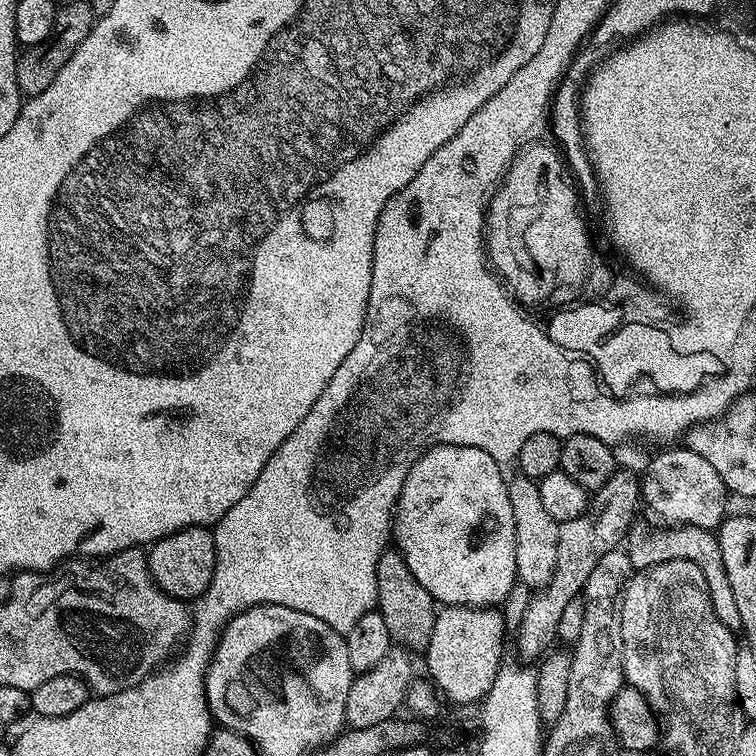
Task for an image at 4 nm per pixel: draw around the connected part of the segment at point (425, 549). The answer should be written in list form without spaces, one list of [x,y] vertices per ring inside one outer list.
[[[439,444],[430,450],[426,450],[414,462],[406,476],[406,482],[402,482],[402,494],[396,499],[394,509],[394,544],[395,547],[406,558],[406,566],[430,590],[430,594],[436,600],[437,605],[447,606],[457,604],[458,606],[470,606],[471,608],[490,608],[503,605],[510,590],[515,586],[517,579],[515,564],[515,526],[513,507],[510,506],[510,494],[508,493],[509,481],[500,473],[501,465],[486,450],[478,446],[454,446],[453,444]]]

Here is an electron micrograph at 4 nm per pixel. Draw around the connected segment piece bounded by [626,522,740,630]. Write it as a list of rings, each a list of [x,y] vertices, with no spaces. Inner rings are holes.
[[[643,522],[632,525],[632,529],[628,532],[626,551],[633,569],[639,570],[650,566],[658,566],[662,562],[670,562],[671,560],[694,562],[704,572],[712,598],[712,605],[720,621],[727,628],[739,629],[738,605],[735,602],[730,581],[726,578],[726,566],[722,564],[722,550],[718,550],[715,531],[685,526],[672,526],[664,531],[668,532],[655,532],[650,525],[643,524]]]

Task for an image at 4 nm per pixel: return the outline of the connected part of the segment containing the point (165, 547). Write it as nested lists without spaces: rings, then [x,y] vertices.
[[[208,526],[184,528],[156,541],[147,549],[146,555],[152,580],[162,591],[175,600],[195,602],[210,586],[210,578],[214,578],[216,537],[213,529]]]

